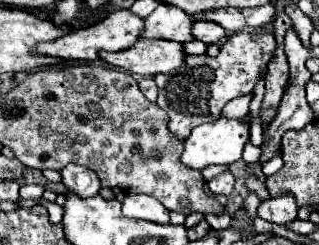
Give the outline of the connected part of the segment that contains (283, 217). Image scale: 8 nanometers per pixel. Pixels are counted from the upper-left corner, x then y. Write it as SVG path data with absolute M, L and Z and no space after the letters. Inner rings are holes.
M281 195L281 197L261 203L257 209L257 215L269 223L287 225L297 219L297 211L299 211L299 207L297 207L293 195Z

